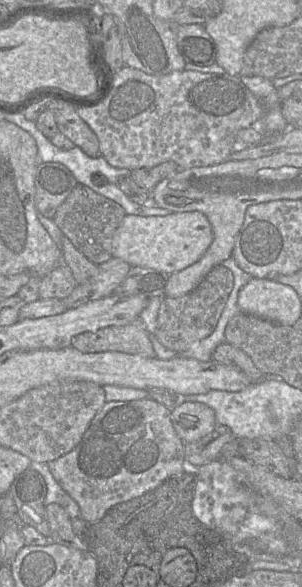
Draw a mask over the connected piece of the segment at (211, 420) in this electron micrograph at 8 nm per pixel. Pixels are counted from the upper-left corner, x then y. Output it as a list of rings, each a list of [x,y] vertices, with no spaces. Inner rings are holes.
[[[179,401],[171,409],[170,418],[184,443],[197,442],[217,427],[214,410],[200,402]]]

